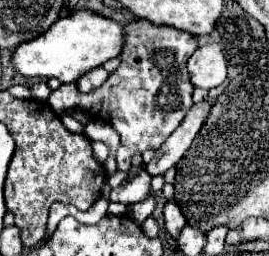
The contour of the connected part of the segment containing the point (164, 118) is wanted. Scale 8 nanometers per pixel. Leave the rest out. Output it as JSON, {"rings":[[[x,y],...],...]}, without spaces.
{"rings":[[[141,19],[129,21],[123,25],[121,65],[117,67],[117,71],[113,71],[109,75],[107,83],[103,83],[103,87],[99,87],[97,91],[91,91],[91,93],[81,93],[75,87],[75,83],[65,83],[57,91],[51,93],[49,105],[57,113],[63,109],[81,109],[89,115],[89,119],[101,117],[105,123],[115,127],[115,131],[121,137],[121,145],[117,149],[117,167],[119,167],[119,171],[129,171],[131,169],[131,157],[135,153],[143,153],[147,149],[159,149],[167,141],[167,137],[179,127],[185,113],[193,105],[193,101],[191,101],[193,85],[189,81],[185,63],[195,49],[197,49],[197,39],[185,31],[177,31],[171,27],[153,27],[151,23],[145,23]]]}

